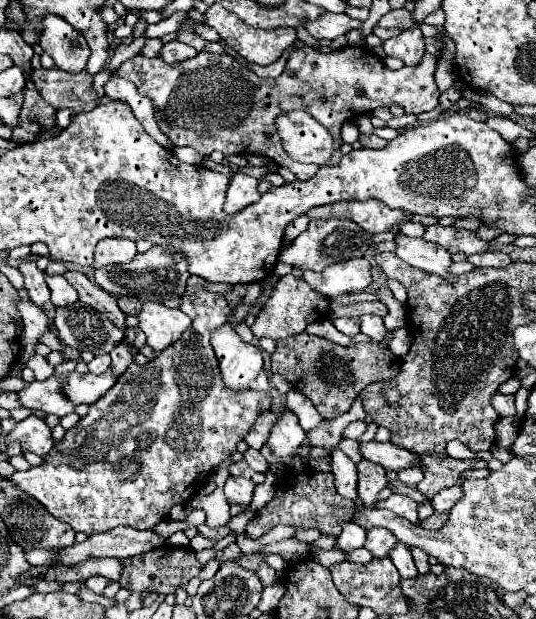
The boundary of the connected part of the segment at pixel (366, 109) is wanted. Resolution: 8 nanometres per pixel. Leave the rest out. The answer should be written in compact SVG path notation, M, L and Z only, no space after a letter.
M347 45L331 53L319 53L311 47L293 49L287 57L285 71L277 79L261 79L247 67L239 65L231 55L227 53L215 55L207 51L201 51L193 59L187 59L181 63L163 63L161 57L151 59L151 57L137 55L125 61L115 71L115 75L133 81L139 87L139 91L143 91L143 95L149 95L153 99L155 109L159 111L159 125L163 127L167 137L171 137L171 141L177 147L187 145L187 147L201 151L203 155L211 155L213 151L223 151L225 155L263 155L271 159L273 163L277 163L279 167L287 167L289 171L293 171L297 179L307 181L317 173L319 167L297 163L287 155L287 151L283 149L281 137L277 133L277 125L275 125L275 119L279 115L289 113L289 111L305 111L311 117L315 117L323 127L327 127L327 131L331 131L335 139L335 155L331 157L331 165L337 165L343 157L341 127L345 121L371 113L373 109L381 105L387 105L387 107L399 105L405 109L405 113L413 113L413 115L435 109L437 99L441 95L435 85L435 69L437 69L437 57L429 53L425 53L421 61L413 67L401 67L399 71L391 71L383 65L383 59L379 59L373 51L365 49L363 45Z

